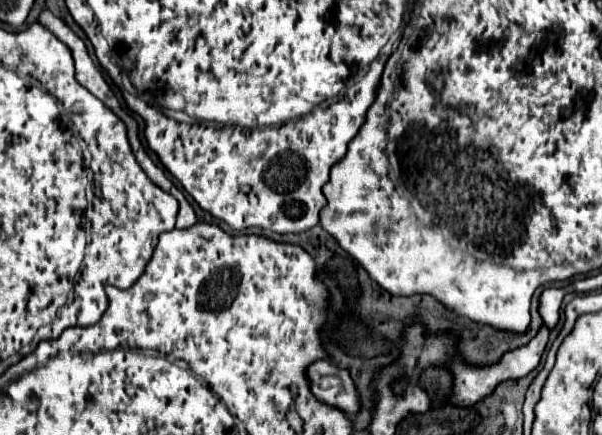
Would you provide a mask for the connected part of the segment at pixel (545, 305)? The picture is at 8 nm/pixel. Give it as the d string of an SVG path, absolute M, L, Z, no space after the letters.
M545 289L541 295L539 313L549 329L553 329L559 323L559 309L563 297L565 297L565 289Z

